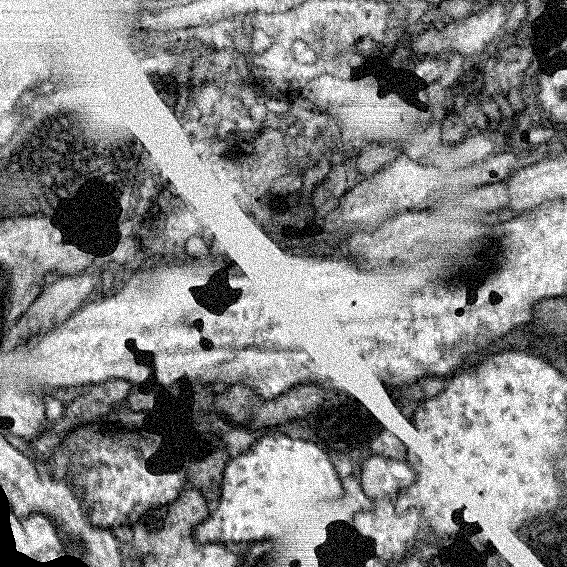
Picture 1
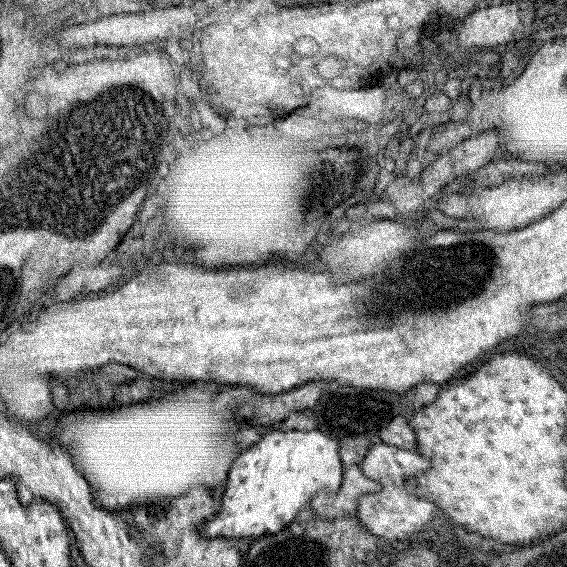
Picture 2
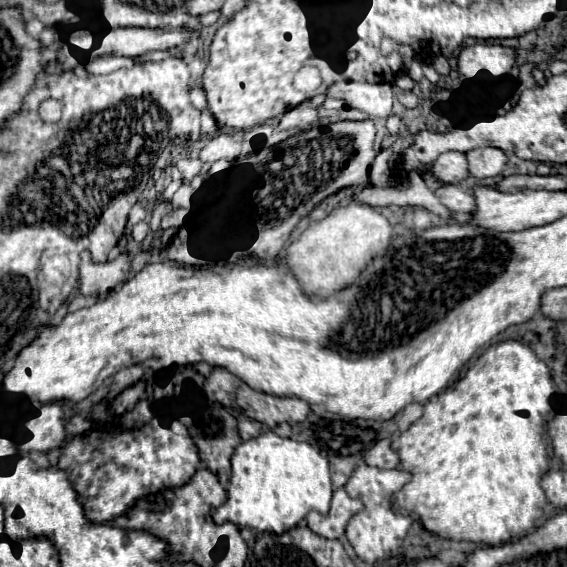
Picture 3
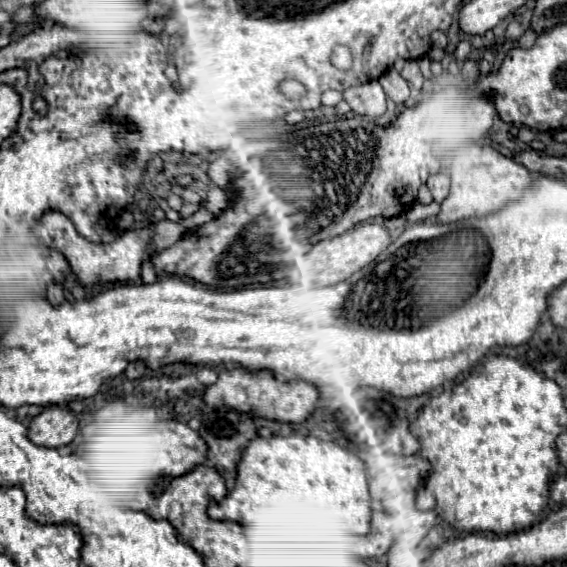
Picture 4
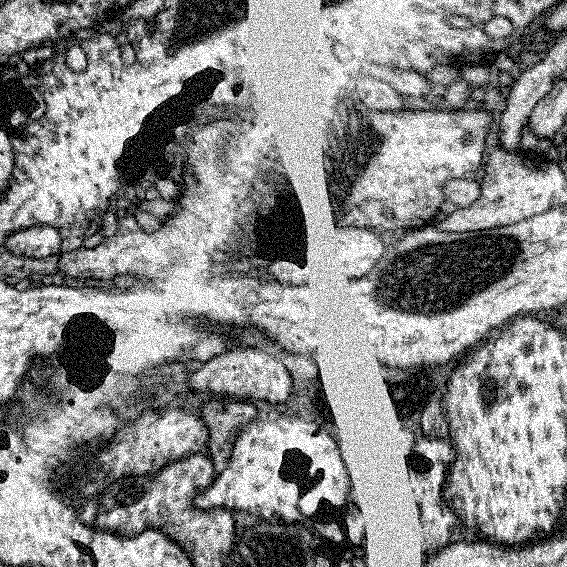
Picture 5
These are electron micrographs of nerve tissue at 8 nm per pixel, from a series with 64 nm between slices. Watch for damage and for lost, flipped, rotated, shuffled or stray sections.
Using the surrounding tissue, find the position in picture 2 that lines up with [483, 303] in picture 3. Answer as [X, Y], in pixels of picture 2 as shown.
[479, 311]

